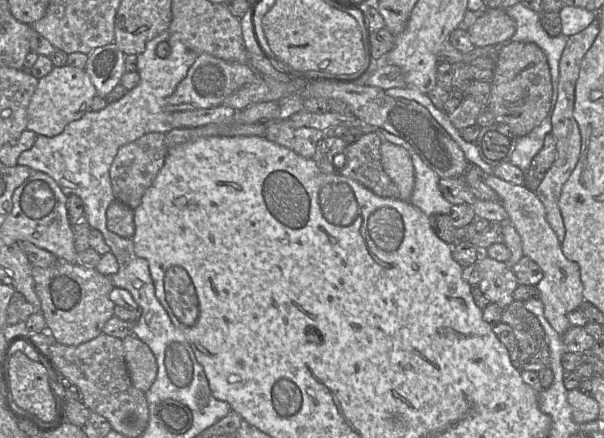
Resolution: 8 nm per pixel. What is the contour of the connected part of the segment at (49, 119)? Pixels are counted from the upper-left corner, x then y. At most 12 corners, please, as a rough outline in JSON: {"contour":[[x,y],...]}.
{"contour":[[54,67],[38,80],[27,130],[59,135],[91,110],[85,70]]}

